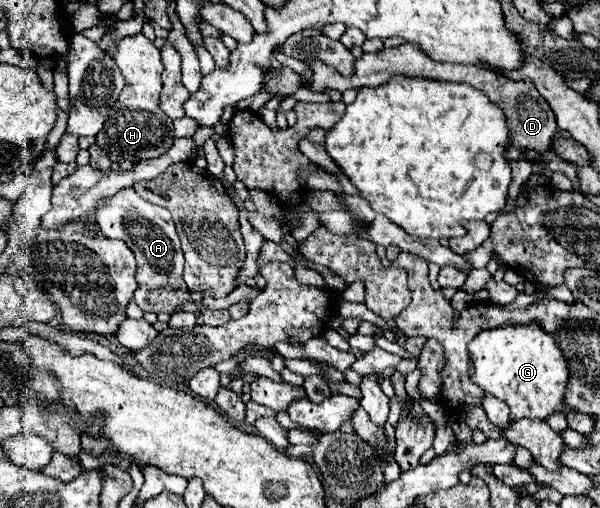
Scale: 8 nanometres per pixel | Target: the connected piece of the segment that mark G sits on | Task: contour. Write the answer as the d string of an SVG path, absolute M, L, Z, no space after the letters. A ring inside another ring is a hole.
M535 320L533 324L505 324L479 332L471 344L469 354L473 362L471 380L487 394L507 402L511 418L549 418L565 398L569 382L569 364L553 334L545 332Z

